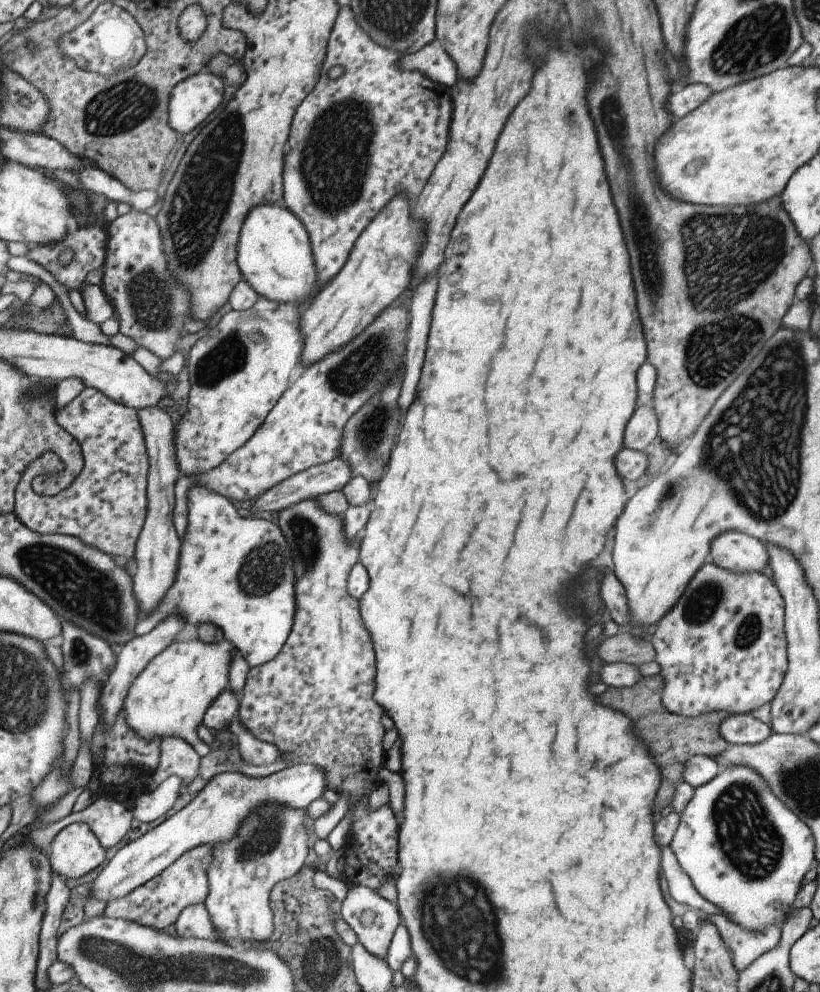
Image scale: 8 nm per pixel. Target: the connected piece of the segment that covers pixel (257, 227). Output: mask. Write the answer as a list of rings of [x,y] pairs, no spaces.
[[[265,204],[250,211],[240,234],[238,263],[245,280],[261,297],[304,307],[318,291],[312,239],[304,222],[287,206]]]

